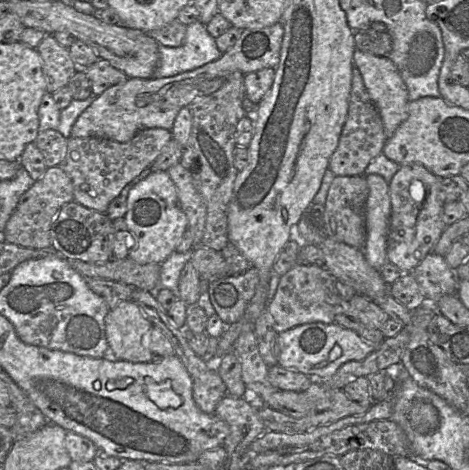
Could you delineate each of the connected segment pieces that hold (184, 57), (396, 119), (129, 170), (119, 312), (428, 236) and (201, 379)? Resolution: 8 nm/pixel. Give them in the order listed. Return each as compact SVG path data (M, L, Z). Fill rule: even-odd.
M196 21L187 27L184 42L179 47L159 44L159 63L153 78L166 78L192 71L213 62L223 54L217 47L202 22Z
M356 48L353 55L353 62L359 69L365 88L381 115L385 135L388 139L408 116L407 106L409 98L407 87L398 68L387 56L376 56Z
M164 128L144 129L126 143L99 137L70 137L66 156L59 166L72 180L74 200L106 214L111 201L119 197L134 178L152 166L171 139L172 132Z
M125 300L111 309L105 317L105 326L110 352L116 359L142 363L154 360L154 355L149 349L150 331L154 325L135 301Z
M418 163L400 165L389 184L391 215L386 245L387 261L402 273L411 271L423 260L437 243L446 225L442 219L446 203L440 185L440 177ZM413 180L419 180L425 187L425 198L421 202L412 199L409 187Z
M209 369L193 378L193 399L205 413L214 413L219 401L227 395L227 388L219 373Z

